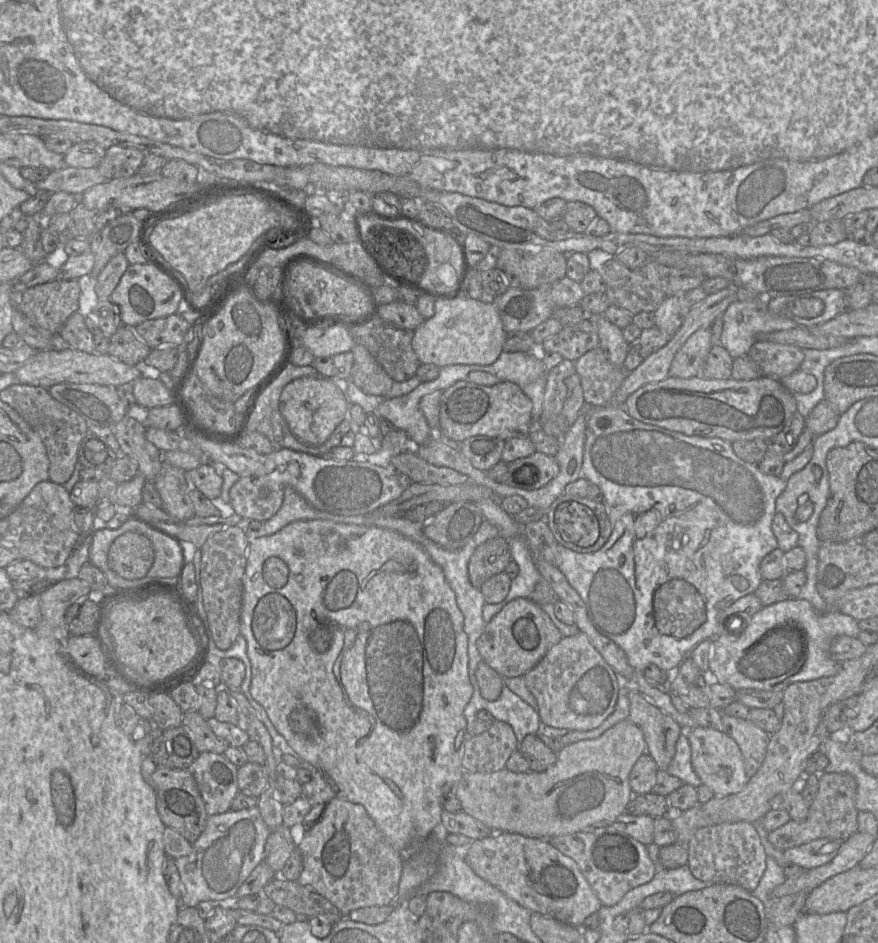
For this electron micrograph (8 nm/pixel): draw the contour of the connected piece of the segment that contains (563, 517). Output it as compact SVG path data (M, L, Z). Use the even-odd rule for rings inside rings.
M577 502L559 505L554 515L561 538L580 547L593 545L600 536L600 524L595 513Z

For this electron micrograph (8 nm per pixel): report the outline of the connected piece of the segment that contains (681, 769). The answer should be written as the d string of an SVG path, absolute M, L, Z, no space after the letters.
M681 727L681 734L676 743L675 755L667 768L667 772L679 778L683 784L690 784L698 788L702 782L694 772L691 763L691 747L688 739L691 730L689 727Z

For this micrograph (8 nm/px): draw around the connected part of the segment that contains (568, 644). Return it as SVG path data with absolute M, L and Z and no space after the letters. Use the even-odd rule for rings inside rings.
M582 632L563 637L524 677L537 701L542 726L589 731L598 727L617 703L619 676Z

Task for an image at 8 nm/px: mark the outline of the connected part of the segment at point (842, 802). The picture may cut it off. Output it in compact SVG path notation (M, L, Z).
M820 773L819 788L814 801L809 805L806 819L790 819L785 825L769 832L769 842L778 850L806 844L819 838L849 839L858 830L858 810L856 808L857 781L847 773Z

